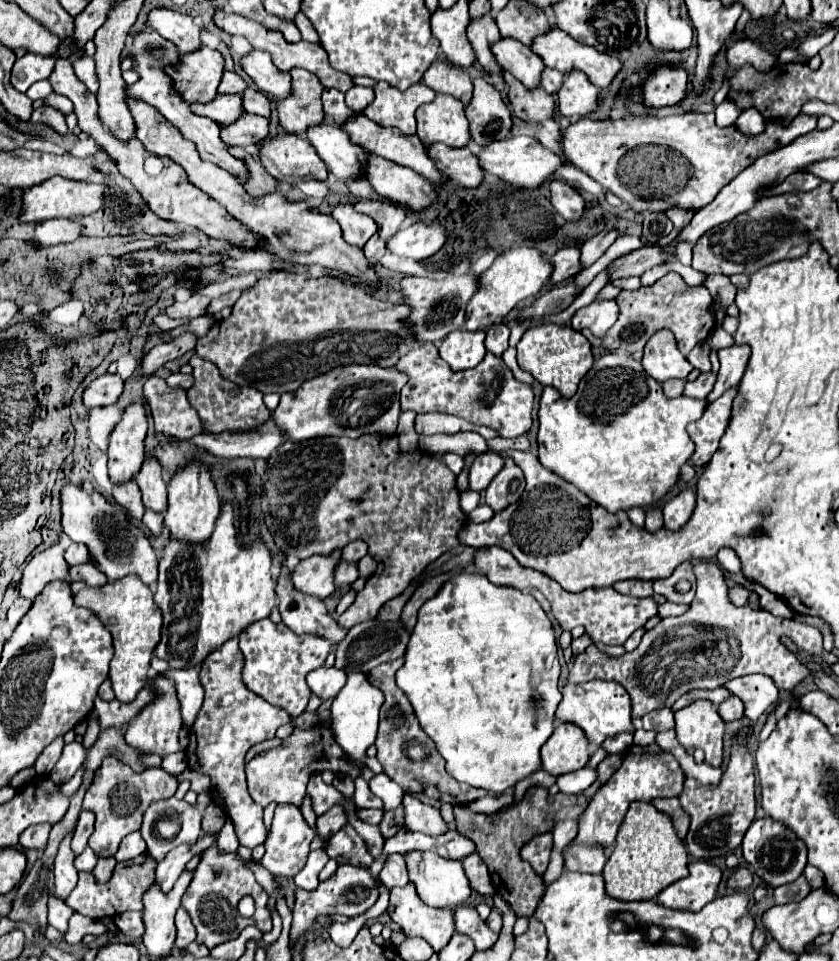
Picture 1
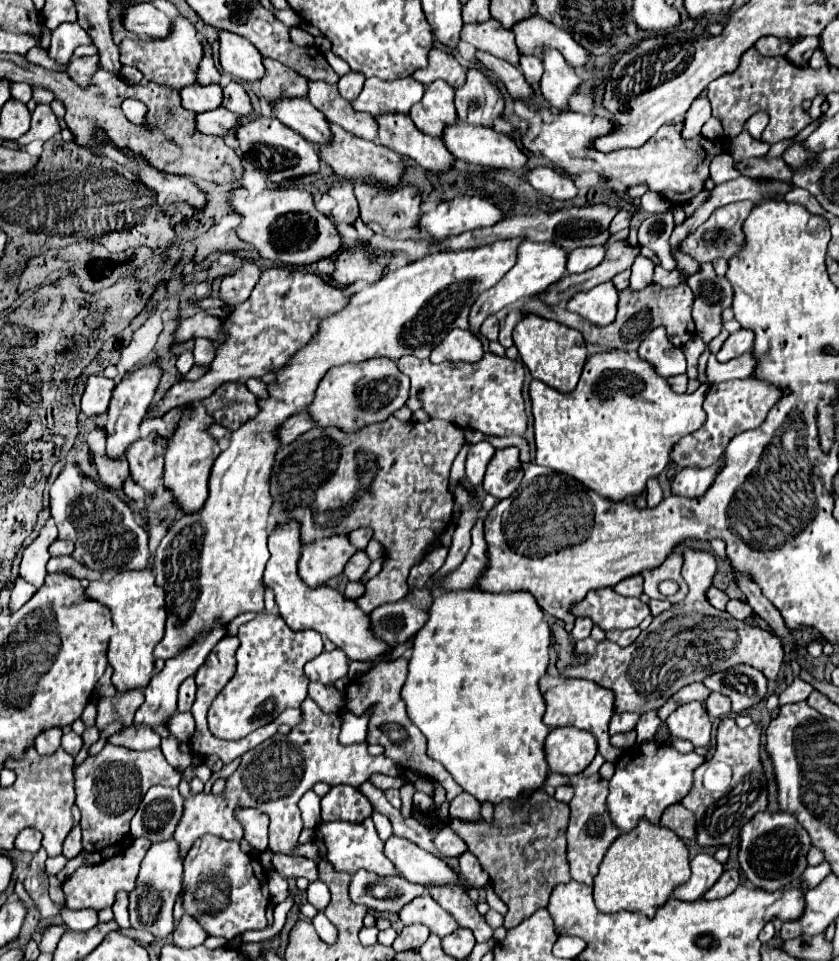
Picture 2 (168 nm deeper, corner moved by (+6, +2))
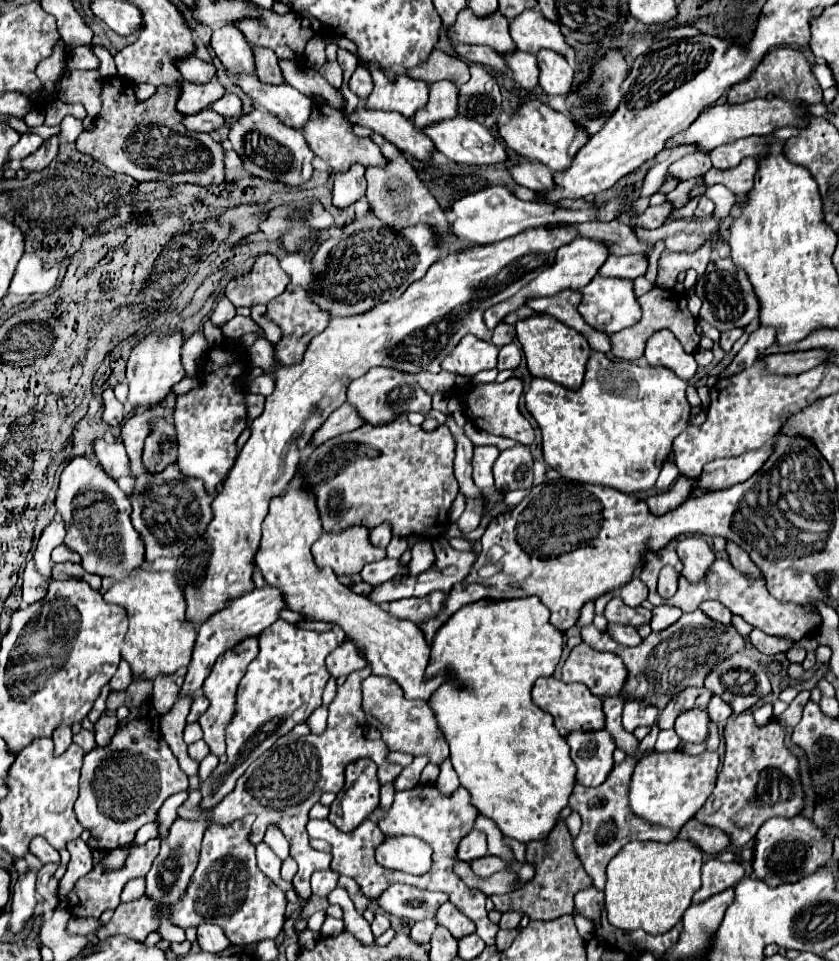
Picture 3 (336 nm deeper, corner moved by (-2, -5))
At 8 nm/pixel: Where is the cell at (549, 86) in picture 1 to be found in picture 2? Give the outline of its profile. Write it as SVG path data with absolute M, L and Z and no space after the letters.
M520 56L520 64L518 68L522 70L524 78L528 84L534 84L534 82L540 82L540 76L542 76L542 60L536 58L536 56Z

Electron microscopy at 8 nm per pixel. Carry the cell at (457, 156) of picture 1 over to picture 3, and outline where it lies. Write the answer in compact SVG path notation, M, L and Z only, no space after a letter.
M358 105L350 121L372 129L384 139L392 141L402 153L410 153L418 161L424 161L424 163L432 161L432 155L436 151L432 139L428 139L428 135L418 131L410 119L404 119L404 115L364 109L362 105Z

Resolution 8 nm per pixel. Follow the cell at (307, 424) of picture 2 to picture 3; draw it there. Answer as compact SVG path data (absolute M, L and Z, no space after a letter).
M344 403L342 407L332 411L332 415L322 423L320 429L316 429L316 433L310 439L310 447L318 447L320 443L324 443L324 441L328 441L332 437L338 437L342 433L354 431L360 425L364 425L364 421L360 421L356 409L352 405L348 405L348 403Z

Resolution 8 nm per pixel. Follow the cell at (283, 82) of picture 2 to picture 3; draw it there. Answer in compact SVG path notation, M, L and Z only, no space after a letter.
M254 47L254 57L256 57L256 77L262 83L286 83L274 51L264 47Z

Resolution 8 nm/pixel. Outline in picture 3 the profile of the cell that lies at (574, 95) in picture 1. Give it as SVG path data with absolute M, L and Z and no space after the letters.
M542 49L538 55L540 87L546 95L568 95L574 83L574 69L556 51Z

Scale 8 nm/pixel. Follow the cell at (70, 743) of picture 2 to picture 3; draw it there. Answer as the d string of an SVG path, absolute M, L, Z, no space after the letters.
M82 729L78 735L74 735L74 741L76 741L86 753L96 747L96 743L94 743L94 733L92 733L92 731L86 731L86 729Z

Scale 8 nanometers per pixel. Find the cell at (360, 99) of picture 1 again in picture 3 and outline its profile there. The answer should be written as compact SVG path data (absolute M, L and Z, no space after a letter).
M358 65L358 69L354 71L348 87L350 87L350 91L356 93L362 101L368 99L370 91L372 91L372 77L368 75L368 69L364 69L362 65Z

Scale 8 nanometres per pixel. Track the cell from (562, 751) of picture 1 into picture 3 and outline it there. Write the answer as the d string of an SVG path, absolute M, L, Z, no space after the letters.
M572 731L566 737L570 757L576 765L576 781L586 787L598 787L612 771L614 739L608 731Z

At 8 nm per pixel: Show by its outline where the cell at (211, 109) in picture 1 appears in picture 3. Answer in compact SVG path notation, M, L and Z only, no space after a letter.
M184 81L182 95L176 103L176 109L184 115L196 115L208 109L212 103L216 103L216 99L220 99L224 93L226 91L218 81L210 81L206 85L194 85L194 83Z

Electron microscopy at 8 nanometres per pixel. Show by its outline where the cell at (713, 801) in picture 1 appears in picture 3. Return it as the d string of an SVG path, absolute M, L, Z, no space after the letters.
M752 713L730 717L724 727L726 757L716 787L696 819L704 825L726 831L732 847L746 845L760 825L770 817L792 817L802 809L798 785L798 761L784 747L784 729L772 719L764 727L754 723Z

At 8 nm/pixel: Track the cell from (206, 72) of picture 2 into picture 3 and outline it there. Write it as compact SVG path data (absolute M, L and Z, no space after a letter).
M188 57L184 61L178 63L178 69L182 71L184 79L196 85L204 85L210 83L216 77L216 67L212 63L206 63L198 57Z

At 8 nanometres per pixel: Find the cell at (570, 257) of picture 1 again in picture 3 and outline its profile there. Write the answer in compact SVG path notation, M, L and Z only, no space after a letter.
M610 255L604 261L604 267L600 267L598 275L600 277L624 277L624 279L636 279L646 273L646 255L626 255L626 257L616 257Z

